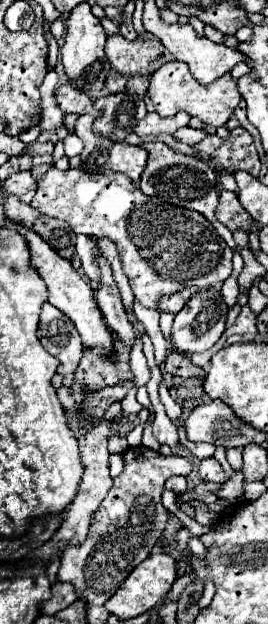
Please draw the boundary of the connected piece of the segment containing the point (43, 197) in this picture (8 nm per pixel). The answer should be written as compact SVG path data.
M52 167L38 179L38 191L32 201L32 207L38 209L42 215L66 221L74 233L84 233L92 237L110 237L118 251L124 265L124 273L130 277L130 285L134 297L150 309L156 309L158 299L162 295L174 295L186 287L216 287L222 285L232 273L232 249L224 243L224 239L216 233L214 225L196 211L178 209L168 203L154 203L148 195L140 193L140 189L128 181L128 177L120 173L86 173L82 169L68 169L60 171Z

